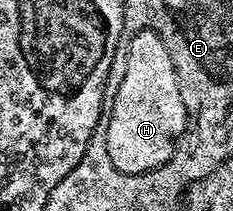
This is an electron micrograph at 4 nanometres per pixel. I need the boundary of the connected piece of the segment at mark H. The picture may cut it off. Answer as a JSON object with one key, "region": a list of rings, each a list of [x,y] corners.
{"region":[[[154,31],[135,32],[129,40],[124,72],[110,102],[104,133],[111,164],[123,173],[144,173],[173,156],[177,141],[187,131],[187,112],[165,43]]]}

